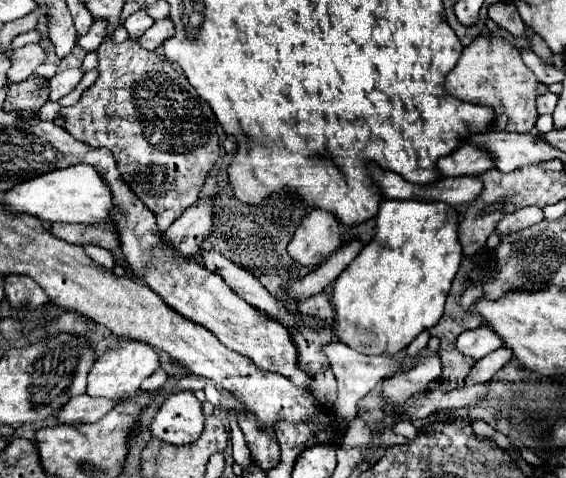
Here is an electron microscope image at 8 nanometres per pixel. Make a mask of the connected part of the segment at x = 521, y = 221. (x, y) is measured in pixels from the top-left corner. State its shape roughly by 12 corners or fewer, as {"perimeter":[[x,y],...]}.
{"perimeter":[[524,207],[498,223],[498,235],[528,229],[542,221],[542,209]]}

